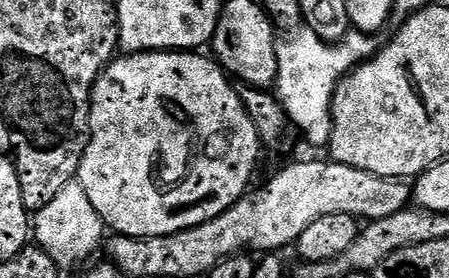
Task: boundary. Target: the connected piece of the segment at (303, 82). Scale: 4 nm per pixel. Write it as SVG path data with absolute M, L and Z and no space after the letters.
M310 27L290 30L276 40L277 95L300 136L315 147L326 148L332 137L332 99L340 82L383 46L376 34L352 31L341 42L327 42Z

